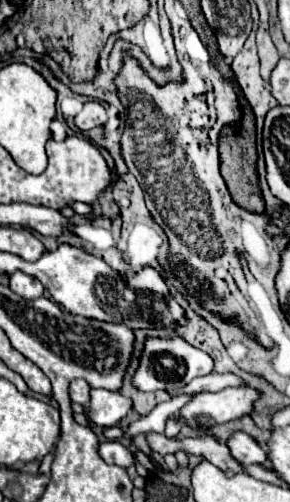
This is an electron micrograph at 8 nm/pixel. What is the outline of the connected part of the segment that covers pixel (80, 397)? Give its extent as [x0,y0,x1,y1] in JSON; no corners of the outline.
[70,378,90,406]

